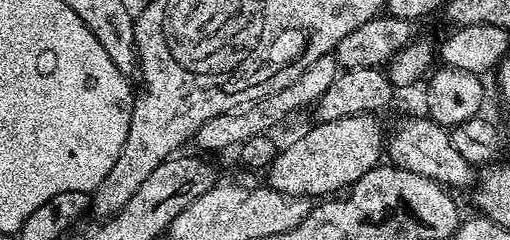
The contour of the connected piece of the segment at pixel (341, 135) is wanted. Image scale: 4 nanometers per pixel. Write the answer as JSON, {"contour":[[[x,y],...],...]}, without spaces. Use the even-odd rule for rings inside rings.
{"contour":[[[360,114],[343,120],[313,124],[302,138],[294,140],[293,146],[286,150],[284,147],[277,159],[269,165],[269,189],[296,198],[317,200],[322,196],[336,195],[352,186],[382,161],[383,134],[381,138],[381,126],[377,120],[374,115]]]}

